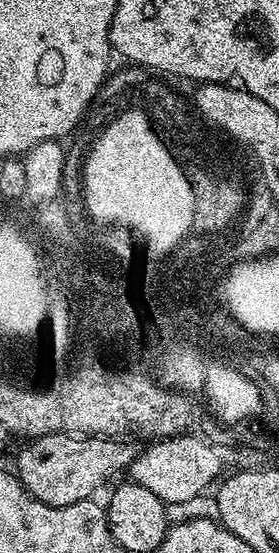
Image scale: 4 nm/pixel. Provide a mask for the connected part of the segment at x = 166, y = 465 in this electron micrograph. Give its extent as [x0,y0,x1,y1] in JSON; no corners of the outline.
[128,434,223,505]

